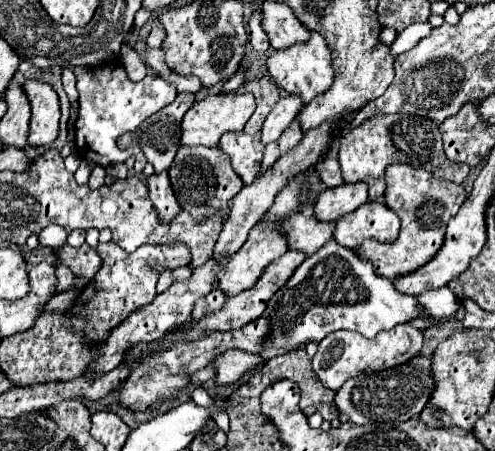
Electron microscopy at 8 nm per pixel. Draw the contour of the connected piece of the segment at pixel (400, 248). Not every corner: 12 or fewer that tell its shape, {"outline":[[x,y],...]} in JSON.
{"outline":[[408,164],[386,170],[390,244],[356,248],[394,280],[436,256],[466,192]]}

